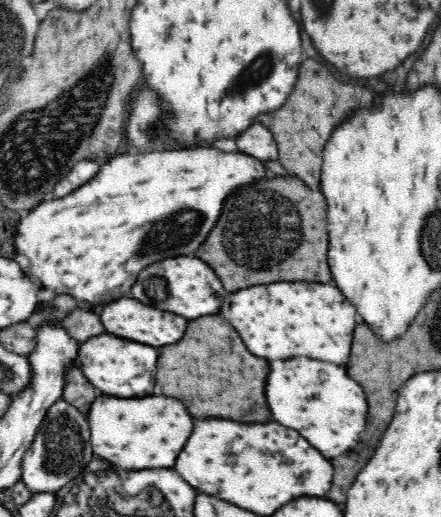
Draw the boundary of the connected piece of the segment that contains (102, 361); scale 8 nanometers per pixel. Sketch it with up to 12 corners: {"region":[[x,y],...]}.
{"region":[[112,335],[90,337],[76,359],[112,397],[146,397],[158,351]]}

